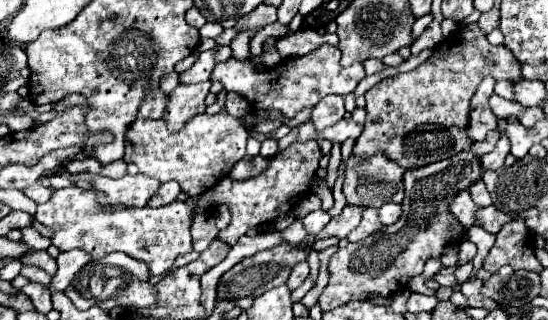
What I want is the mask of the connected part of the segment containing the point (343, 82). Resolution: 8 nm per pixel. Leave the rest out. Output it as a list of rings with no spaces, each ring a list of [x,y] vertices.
[[[323,45],[317,51],[303,55],[303,57],[293,57],[293,59],[283,59],[277,67],[271,69],[259,69],[255,67],[249,59],[239,61],[239,59],[227,59],[223,63],[217,63],[211,75],[211,81],[221,81],[227,91],[235,91],[243,95],[253,111],[263,109],[263,111],[279,111],[285,119],[295,117],[303,107],[315,107],[325,95],[347,95],[353,93],[357,83],[365,77],[363,65],[353,63],[349,67],[339,65],[341,51],[333,45]]]

